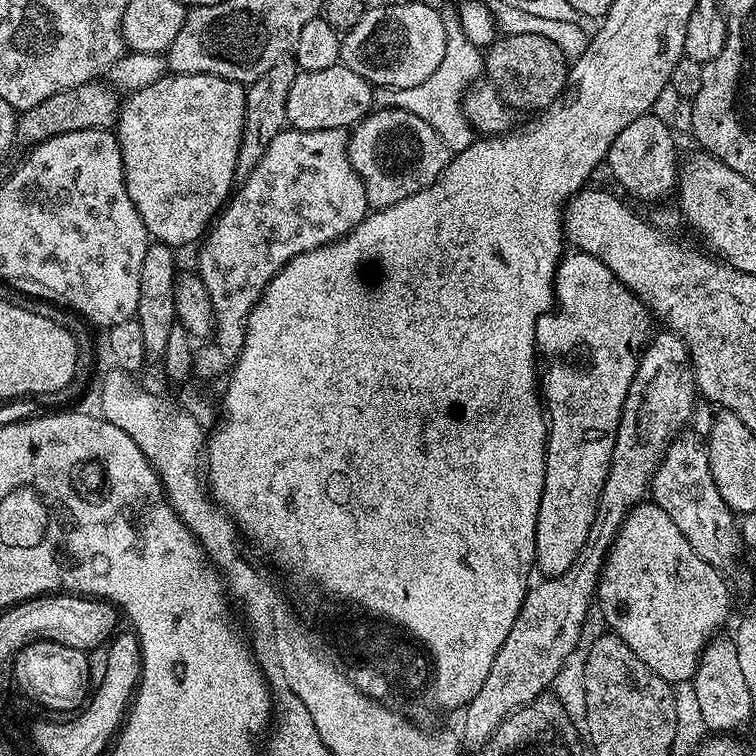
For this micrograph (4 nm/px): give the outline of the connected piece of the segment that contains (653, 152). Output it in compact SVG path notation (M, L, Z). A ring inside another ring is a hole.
M656 114L642 118L634 118L608 151L606 168L612 171L612 176L636 200L660 200L677 191L678 160L676 164L676 140L664 120L659 120Z

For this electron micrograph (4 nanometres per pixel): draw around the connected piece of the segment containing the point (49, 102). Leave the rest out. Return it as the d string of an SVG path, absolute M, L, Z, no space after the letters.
M96 80L59 91L30 110L18 114L16 143L21 149L30 150L58 134L73 133L74 130L111 129L119 116L121 103L119 93L114 88Z

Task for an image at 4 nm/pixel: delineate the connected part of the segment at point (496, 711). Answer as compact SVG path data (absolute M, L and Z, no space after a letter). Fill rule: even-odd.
M660 330L655 336L656 333L647 341L636 361L636 373L624 399L610 470L602 486L590 534L566 574L547 577L539 581L540 584L535 583L529 587L522 610L510 628L506 642L495 655L482 696L465 707L470 712L470 716L462 716L468 721L468 742L482 742L482 736L494 728L502 714L506 714L512 706L532 698L552 678L560 666L558 660L575 655L616 531L622 526L631 508L645 503L652 486L652 475L664 460L669 443L687 429L684 427L692 416L692 407L698 401L692 359L678 334Z

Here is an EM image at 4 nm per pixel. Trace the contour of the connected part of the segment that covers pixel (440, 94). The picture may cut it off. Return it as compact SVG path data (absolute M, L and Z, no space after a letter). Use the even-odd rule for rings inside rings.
M446 9L441 13L443 29L446 30L445 54L441 65L416 86L404 88L386 88L377 85L373 89L373 103L381 108L398 108L407 110L430 123L438 131L443 144L451 153L466 150L476 139L475 129L465 116L463 101L464 95L483 73L483 53L476 44L470 41L466 32L462 30L459 13Z

